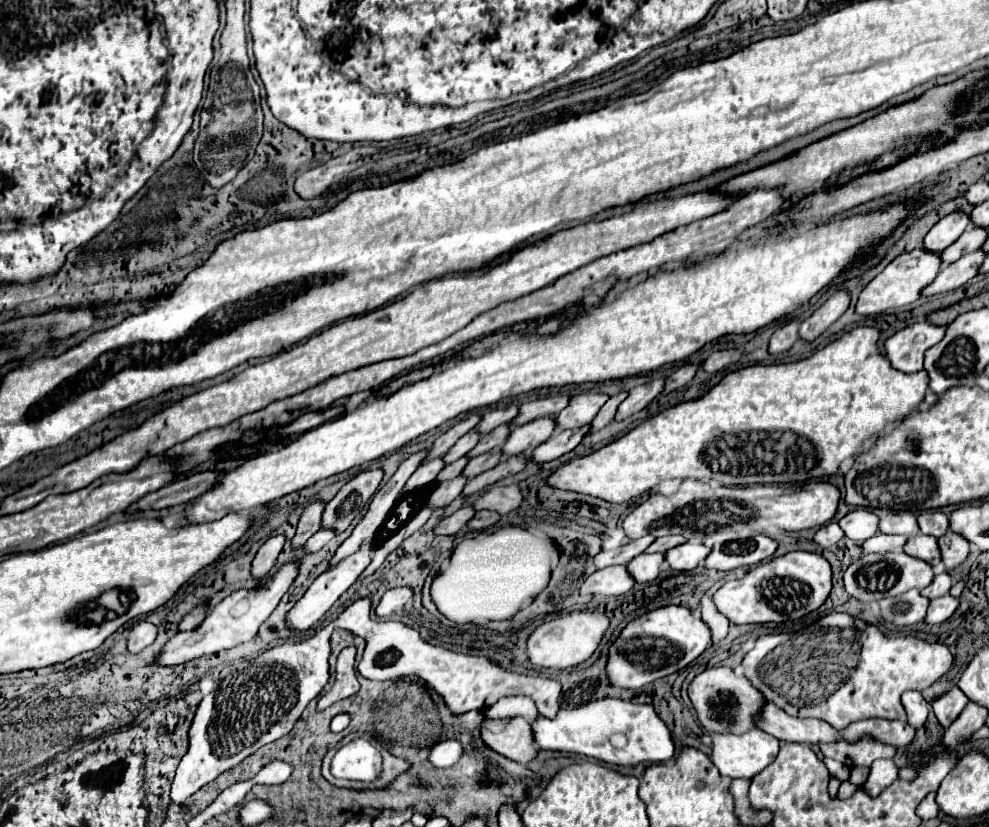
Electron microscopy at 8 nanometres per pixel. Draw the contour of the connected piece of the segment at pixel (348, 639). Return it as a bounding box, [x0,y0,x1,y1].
[330,628,364,666]

